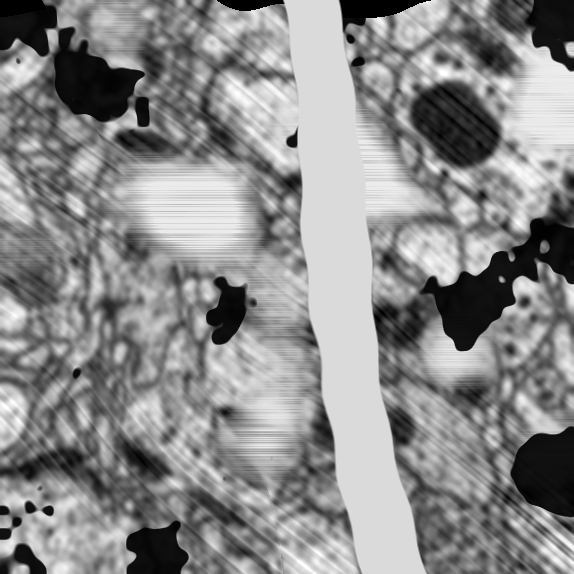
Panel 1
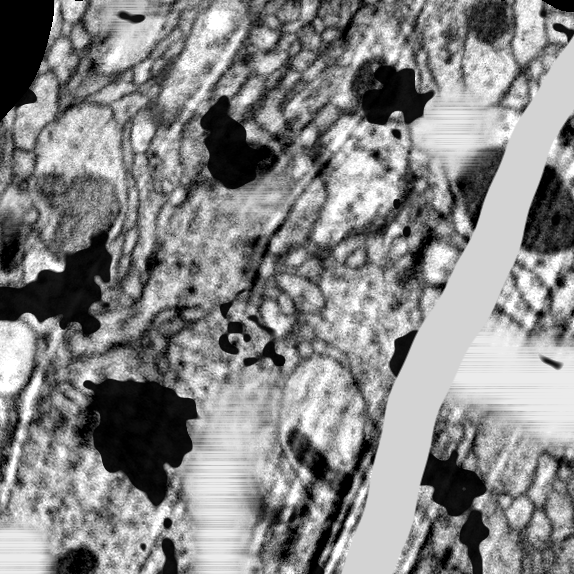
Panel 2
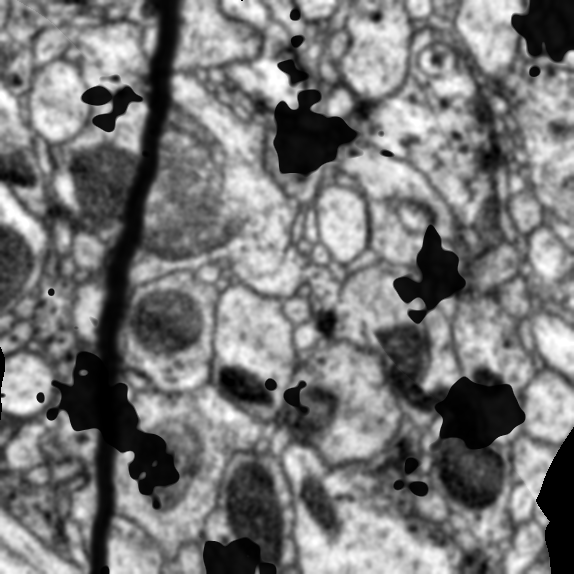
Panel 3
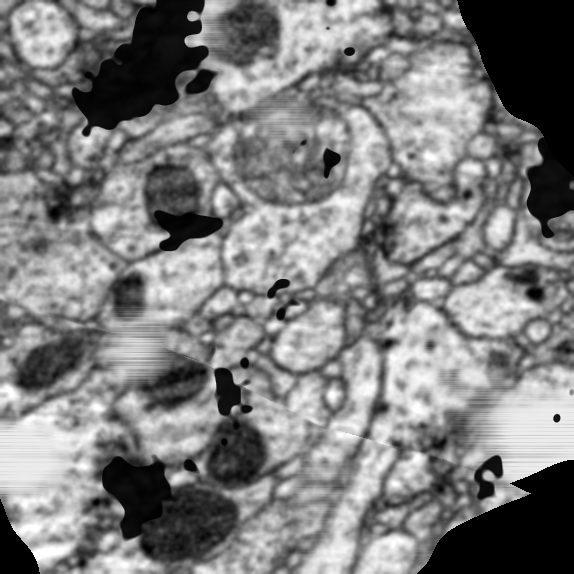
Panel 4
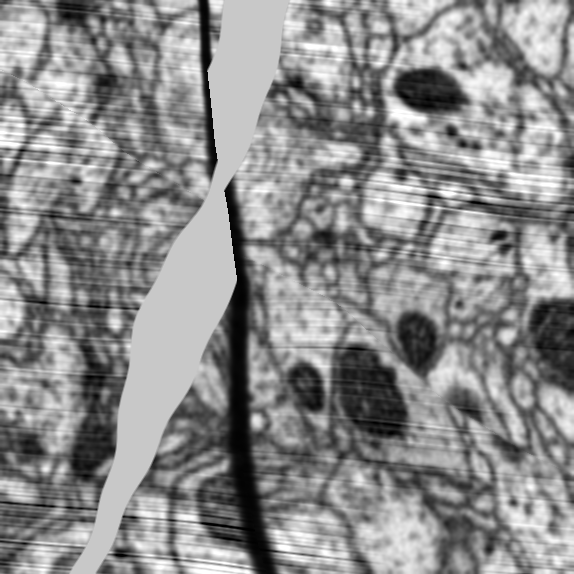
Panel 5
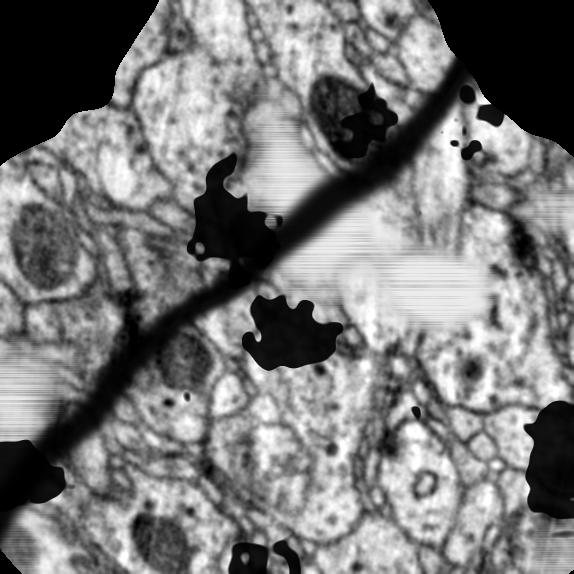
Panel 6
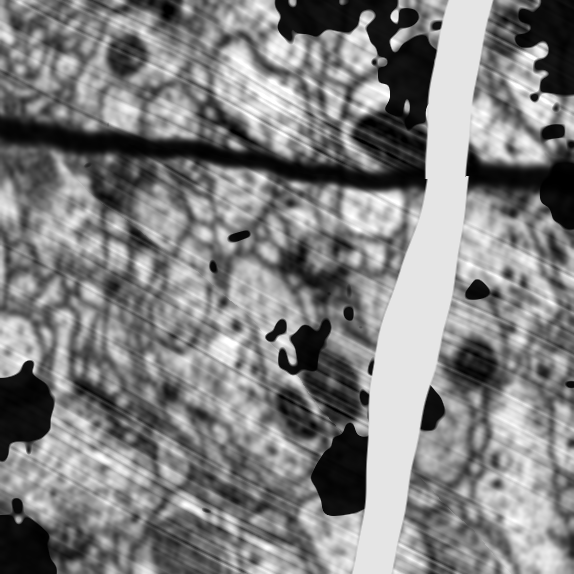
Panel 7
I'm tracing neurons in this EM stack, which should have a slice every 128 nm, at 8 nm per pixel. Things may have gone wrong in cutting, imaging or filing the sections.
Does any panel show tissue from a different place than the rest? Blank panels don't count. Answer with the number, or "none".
none

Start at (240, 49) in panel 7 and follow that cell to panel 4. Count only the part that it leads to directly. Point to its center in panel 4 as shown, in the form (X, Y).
(416, 225)

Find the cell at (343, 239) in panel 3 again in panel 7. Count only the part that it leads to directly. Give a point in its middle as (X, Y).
(372, 201)

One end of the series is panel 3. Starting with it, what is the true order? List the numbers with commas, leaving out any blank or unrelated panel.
3, 4, 6, 5, 7, 1, 2

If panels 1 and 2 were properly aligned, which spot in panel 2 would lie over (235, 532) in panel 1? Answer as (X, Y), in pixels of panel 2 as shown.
(277, 520)

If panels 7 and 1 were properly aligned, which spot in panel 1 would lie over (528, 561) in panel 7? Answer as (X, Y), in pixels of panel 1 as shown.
(560, 567)

